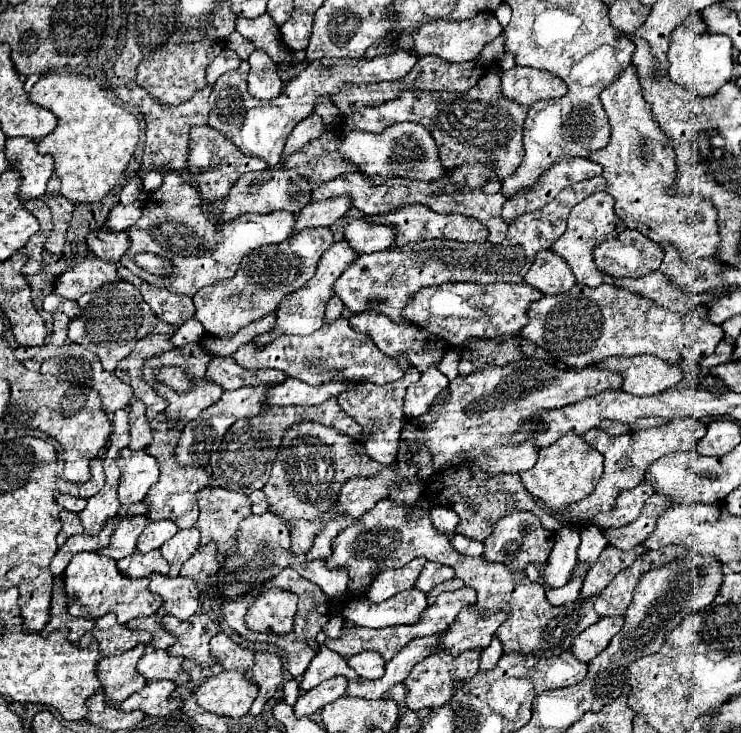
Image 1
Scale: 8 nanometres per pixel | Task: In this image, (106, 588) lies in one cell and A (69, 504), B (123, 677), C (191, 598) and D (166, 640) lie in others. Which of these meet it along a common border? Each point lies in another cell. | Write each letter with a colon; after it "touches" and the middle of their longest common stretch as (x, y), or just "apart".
A: apart
B: apart
C: touches (154, 593)
D: touches (143, 617)

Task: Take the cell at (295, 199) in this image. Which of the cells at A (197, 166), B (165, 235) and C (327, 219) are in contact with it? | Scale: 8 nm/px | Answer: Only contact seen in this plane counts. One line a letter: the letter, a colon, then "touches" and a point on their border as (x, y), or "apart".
A: touches (242, 174)
B: touches (253, 213)
C: touches (303, 207)

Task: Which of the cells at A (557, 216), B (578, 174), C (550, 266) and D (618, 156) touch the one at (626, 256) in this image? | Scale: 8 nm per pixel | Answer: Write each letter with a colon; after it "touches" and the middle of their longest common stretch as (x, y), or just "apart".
A: apart
B: apart
C: apart
D: touches (646, 236)

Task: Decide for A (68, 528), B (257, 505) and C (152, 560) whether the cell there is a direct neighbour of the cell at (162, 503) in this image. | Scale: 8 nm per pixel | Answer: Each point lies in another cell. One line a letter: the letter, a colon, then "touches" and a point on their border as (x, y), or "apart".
A: apart
B: apart
C: apart

